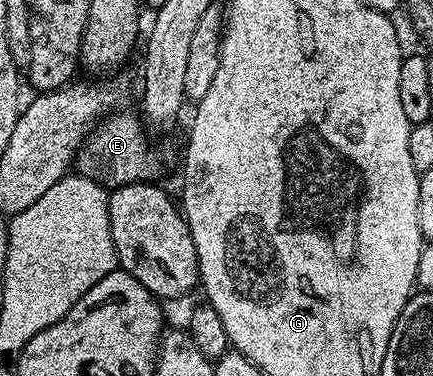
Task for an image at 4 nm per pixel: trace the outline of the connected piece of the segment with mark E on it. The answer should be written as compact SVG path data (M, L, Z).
M120 111L110 113L98 122L89 138L81 144L75 160L76 174L94 179L106 189L132 183L147 183L156 180L156 175L161 171L161 163L157 160L156 153L145 140L147 131L142 120L129 111Z

